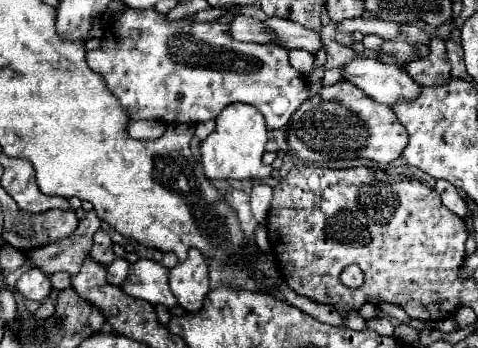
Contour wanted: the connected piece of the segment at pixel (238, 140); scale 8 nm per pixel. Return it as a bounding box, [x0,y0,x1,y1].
[200,103,272,179]

